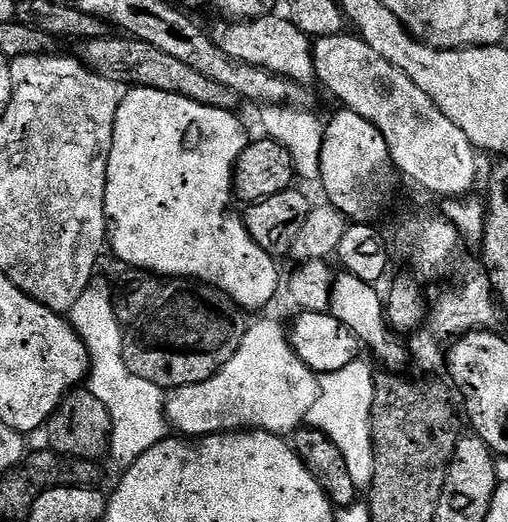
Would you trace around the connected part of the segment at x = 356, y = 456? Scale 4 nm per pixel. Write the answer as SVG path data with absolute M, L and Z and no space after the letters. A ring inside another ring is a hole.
M362 361L345 365L344 369L340 369L338 372L323 374L318 380L316 405L312 405L308 420L309 426L314 427L317 431L323 431L334 442L336 449L340 449L340 453L344 453L344 462L348 465L348 473L352 476L352 481L356 481L359 489L369 488L374 476L374 438L370 435L372 433L370 418L372 417L375 378L376 371Z

